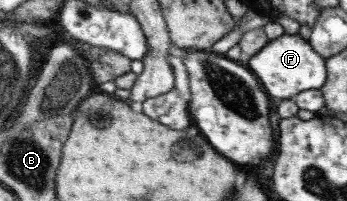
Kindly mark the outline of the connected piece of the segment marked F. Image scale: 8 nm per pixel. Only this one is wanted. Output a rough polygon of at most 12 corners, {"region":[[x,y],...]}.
{"region":[[299,33],[247,59],[268,98],[325,82],[325,59]]}

